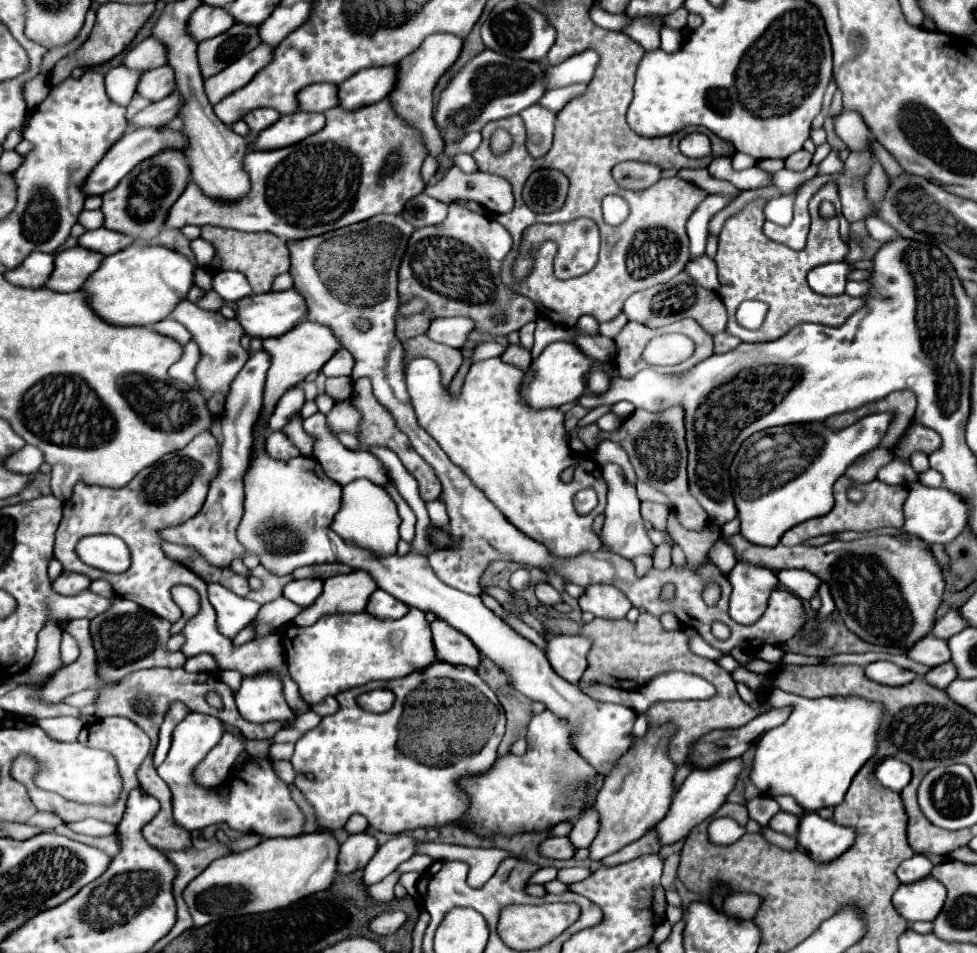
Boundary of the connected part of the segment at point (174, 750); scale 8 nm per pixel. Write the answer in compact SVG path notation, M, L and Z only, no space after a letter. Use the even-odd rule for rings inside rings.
M189 713L173 731L173 741L167 759L157 767L159 777L169 785L173 793L175 821L189 831L205 829L215 823L227 823L235 831L259 833L263 837L295 837L301 833L303 813L293 803L287 785L273 773L271 759L249 759L239 771L235 769L229 777L229 799L227 803L209 793L203 785L193 781L193 767L217 745L223 735L221 721L211 715ZM237 781L245 785L237 785Z

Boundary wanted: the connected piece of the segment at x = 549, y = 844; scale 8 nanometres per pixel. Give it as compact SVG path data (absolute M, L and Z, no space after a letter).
M547 837L539 845L539 853L549 859L571 859L573 857L573 847L567 841L567 837Z

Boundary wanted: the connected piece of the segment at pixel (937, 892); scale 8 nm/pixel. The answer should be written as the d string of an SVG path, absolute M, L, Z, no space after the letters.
M923 877L915 883L899 885L893 893L893 905L901 917L909 923L933 921L943 907L947 889L935 877Z

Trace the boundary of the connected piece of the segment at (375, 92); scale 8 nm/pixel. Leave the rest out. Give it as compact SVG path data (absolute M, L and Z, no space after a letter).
M395 65L393 67L371 67L355 73L337 85L339 105L345 111L355 111L375 101L385 99L395 87Z

